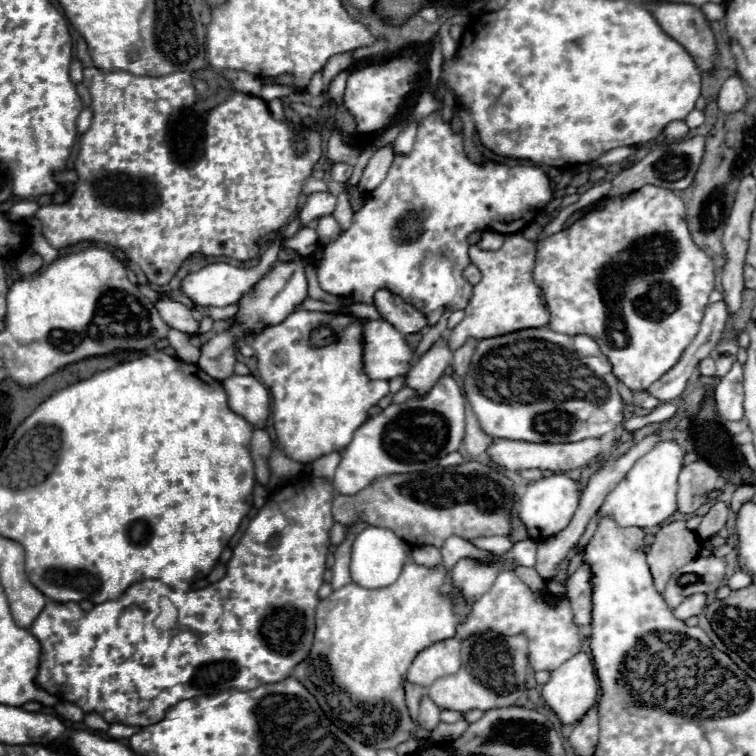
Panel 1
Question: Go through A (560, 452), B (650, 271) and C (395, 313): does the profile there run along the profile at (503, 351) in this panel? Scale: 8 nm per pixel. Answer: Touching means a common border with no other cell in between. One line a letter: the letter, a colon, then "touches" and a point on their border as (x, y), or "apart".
A: touches (549, 442)
B: touches (595, 341)
C: apart

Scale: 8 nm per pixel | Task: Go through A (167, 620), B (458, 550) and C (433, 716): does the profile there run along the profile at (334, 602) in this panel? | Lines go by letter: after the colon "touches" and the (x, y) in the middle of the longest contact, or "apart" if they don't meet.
A: touches (312, 639)
B: touches (467, 557)
C: touches (422, 726)

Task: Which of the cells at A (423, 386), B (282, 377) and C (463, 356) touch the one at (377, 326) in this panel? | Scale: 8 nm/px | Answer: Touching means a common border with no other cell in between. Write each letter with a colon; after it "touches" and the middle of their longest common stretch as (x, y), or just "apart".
A: touches (410, 368)
B: touches (362, 358)
C: apart

